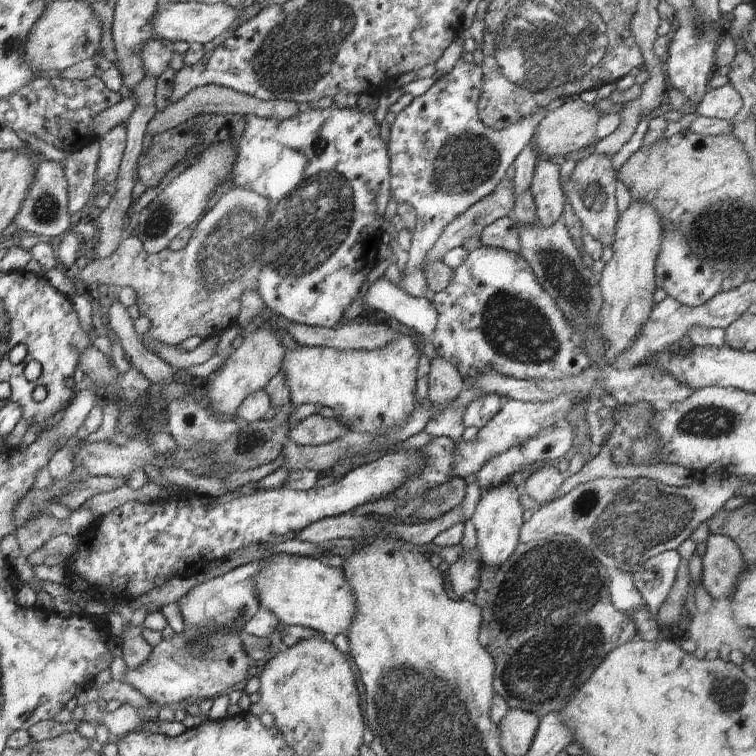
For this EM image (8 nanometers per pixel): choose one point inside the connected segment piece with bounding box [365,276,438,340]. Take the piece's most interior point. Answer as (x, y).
(405, 311)

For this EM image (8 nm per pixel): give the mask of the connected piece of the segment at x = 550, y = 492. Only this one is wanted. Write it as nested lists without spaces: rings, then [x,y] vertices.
[[[545,464],[526,478],[524,490],[536,502],[546,502],[557,498],[556,492],[565,480],[565,474],[558,471],[555,464]]]

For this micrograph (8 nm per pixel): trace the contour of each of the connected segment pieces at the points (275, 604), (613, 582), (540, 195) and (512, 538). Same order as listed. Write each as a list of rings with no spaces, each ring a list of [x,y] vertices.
[[[274,553],[265,555],[267,563],[253,576],[253,587],[257,593],[259,608],[266,609],[279,620],[292,626],[309,628],[325,635],[348,634],[354,616],[354,595],[342,570],[334,562],[321,563],[314,557]]]
[[[620,570],[610,572],[608,588],[611,603],[621,613],[627,613],[645,604],[641,594],[635,589],[629,572]]]
[[[548,158],[538,160],[531,182],[538,223],[549,227],[562,220],[563,204],[567,198],[560,181],[560,166]]]
[[[500,483],[488,487],[480,496],[480,500],[471,517],[472,524],[477,532],[477,547],[479,548],[480,561],[485,565],[499,567],[506,562],[516,550],[522,525],[524,508],[520,503],[520,492],[514,483]]]

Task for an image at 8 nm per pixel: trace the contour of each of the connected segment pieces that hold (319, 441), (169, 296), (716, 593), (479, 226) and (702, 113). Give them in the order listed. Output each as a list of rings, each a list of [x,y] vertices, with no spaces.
[[[311,415],[297,424],[289,436],[299,445],[325,445],[340,437],[348,430],[337,420],[323,417],[322,415]]]
[[[231,185],[210,210],[198,222],[194,222],[188,244],[179,251],[164,249],[149,253],[143,249],[141,240],[136,236],[121,240],[111,257],[96,258],[89,262],[74,278],[74,284],[96,283],[108,286],[130,286],[136,290],[136,306],[142,316],[150,320],[148,336],[165,345],[178,347],[189,336],[202,339],[220,336],[231,328],[240,314],[240,301],[246,290],[257,290],[257,275],[261,273],[260,260],[263,256],[265,224],[269,215],[269,202],[259,193]]]
[[[710,534],[706,540],[706,552],[702,556],[702,566],[702,583],[706,591],[715,599],[722,600],[731,595],[741,570],[746,568],[746,562],[743,560],[738,545],[730,537]]]
[[[504,178],[488,196],[474,203],[465,213],[456,216],[445,228],[436,244],[428,251],[421,267],[422,272],[425,271],[428,263],[442,260],[449,250],[462,247],[467,238],[478,238],[480,232],[495,220],[502,217],[512,217],[515,205],[514,189],[514,181]]]
[[[728,83],[706,92],[697,106],[696,113],[700,117],[717,118],[732,122],[742,105],[740,94]]]

